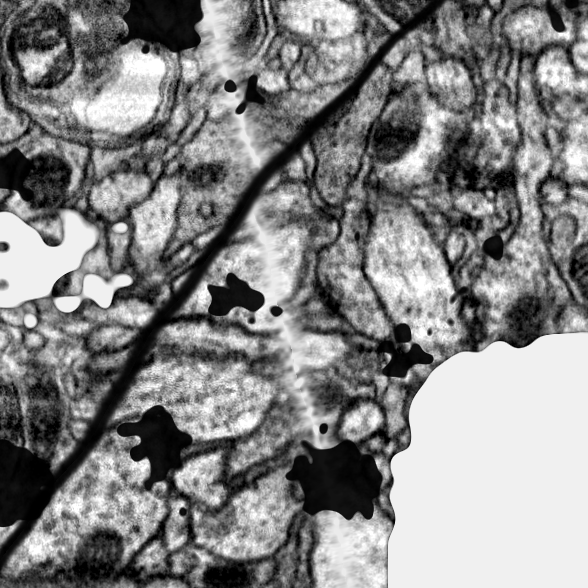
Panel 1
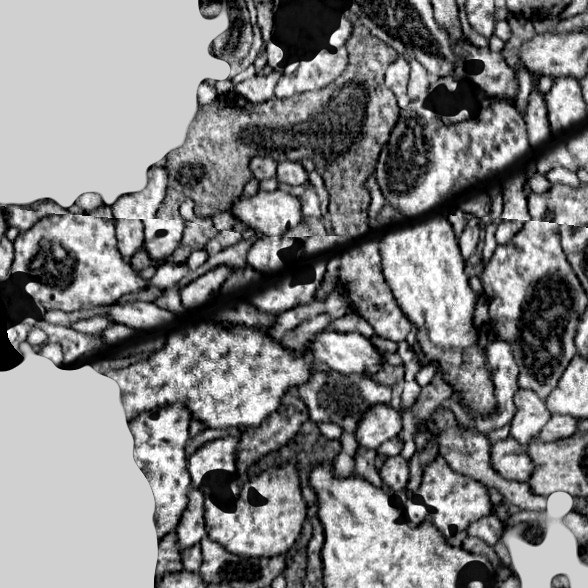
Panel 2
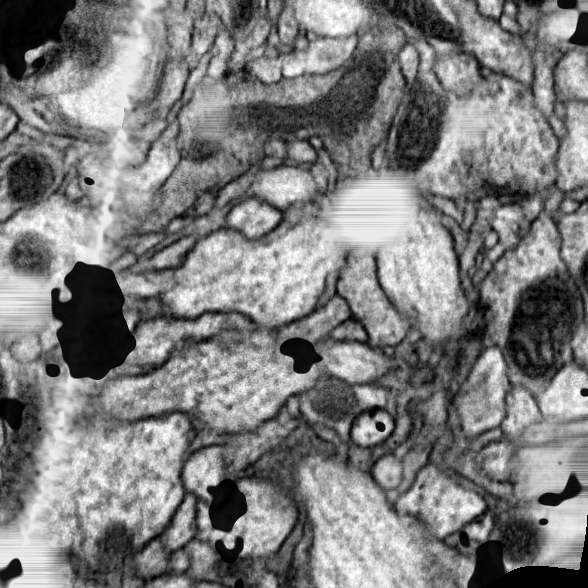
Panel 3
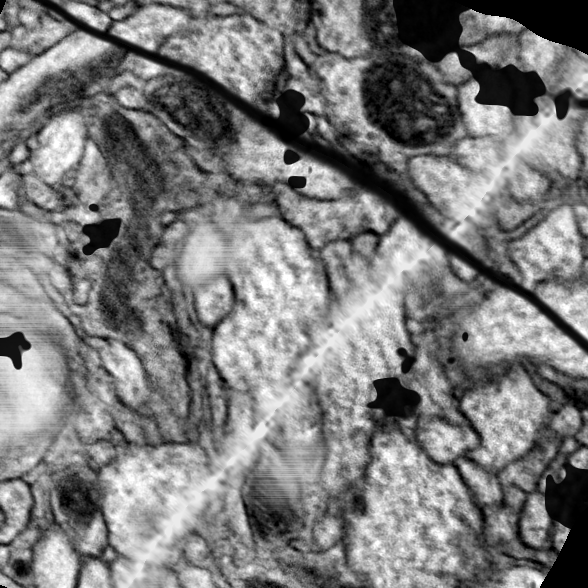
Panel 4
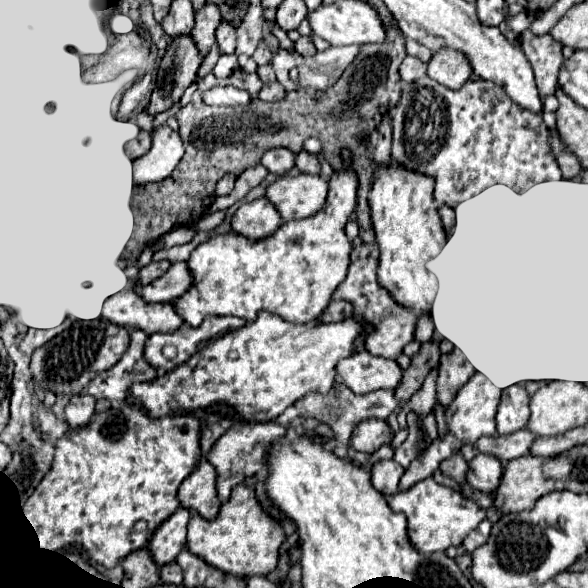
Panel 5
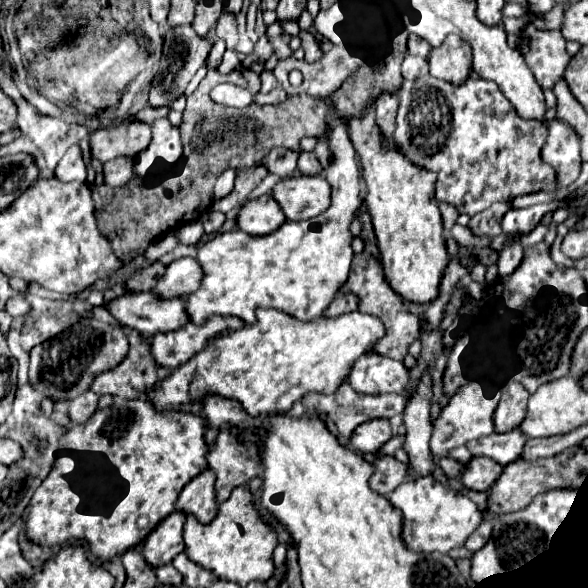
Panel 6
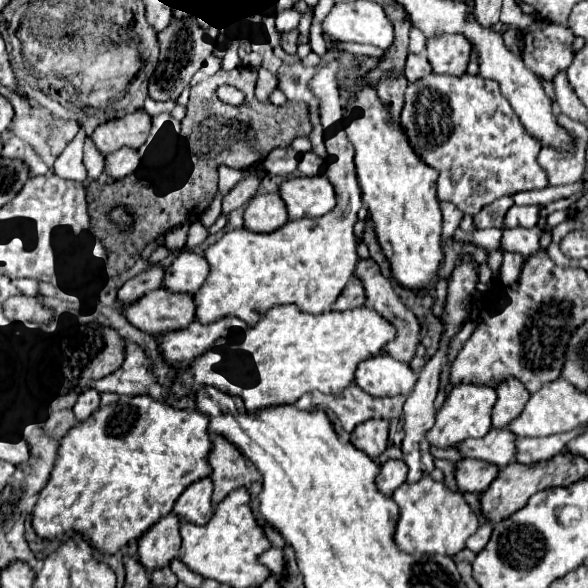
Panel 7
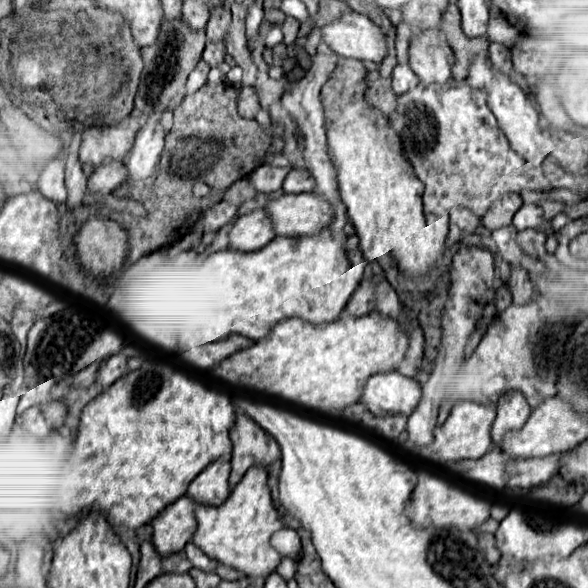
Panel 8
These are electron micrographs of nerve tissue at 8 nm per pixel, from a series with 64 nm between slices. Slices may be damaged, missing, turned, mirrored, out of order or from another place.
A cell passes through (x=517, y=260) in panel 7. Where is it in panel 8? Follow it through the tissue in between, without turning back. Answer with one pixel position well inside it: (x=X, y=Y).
(x=520, y=286)

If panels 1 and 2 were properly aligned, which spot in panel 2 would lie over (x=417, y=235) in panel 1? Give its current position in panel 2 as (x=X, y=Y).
(x=433, y=232)

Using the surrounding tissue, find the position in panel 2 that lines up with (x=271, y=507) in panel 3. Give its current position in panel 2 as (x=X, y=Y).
(x=278, y=507)

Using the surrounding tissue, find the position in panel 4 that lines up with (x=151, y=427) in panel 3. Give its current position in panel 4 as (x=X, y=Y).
(x=376, y=470)

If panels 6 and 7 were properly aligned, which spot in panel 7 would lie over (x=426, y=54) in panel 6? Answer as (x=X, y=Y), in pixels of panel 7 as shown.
(x=426, y=54)

